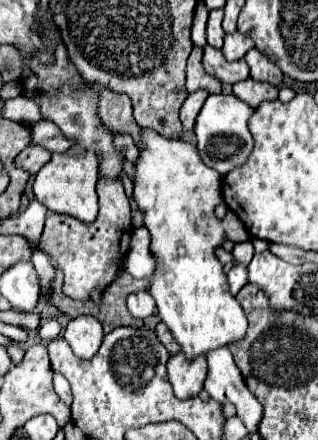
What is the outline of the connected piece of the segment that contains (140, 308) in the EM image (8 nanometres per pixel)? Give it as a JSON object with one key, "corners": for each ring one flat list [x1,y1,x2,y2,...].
{"corners":[[133,292,127,298,127,308,131,316,145,320,155,312,155,300,151,298,149,292]]}

